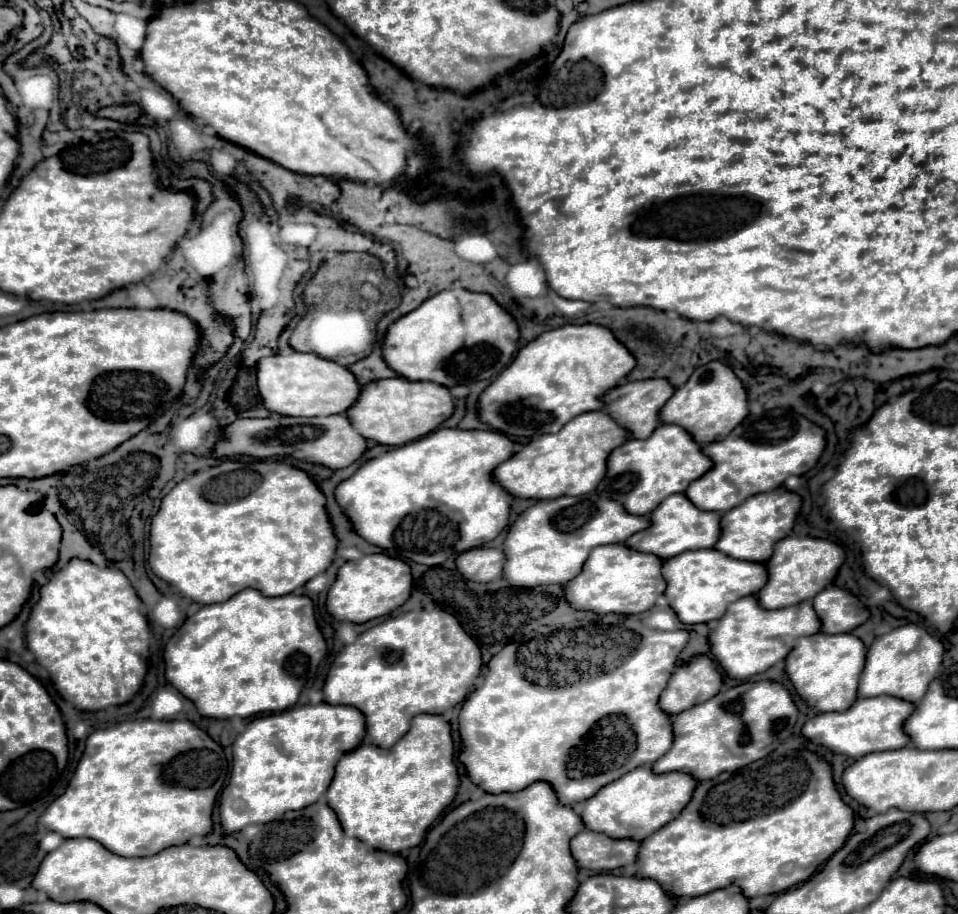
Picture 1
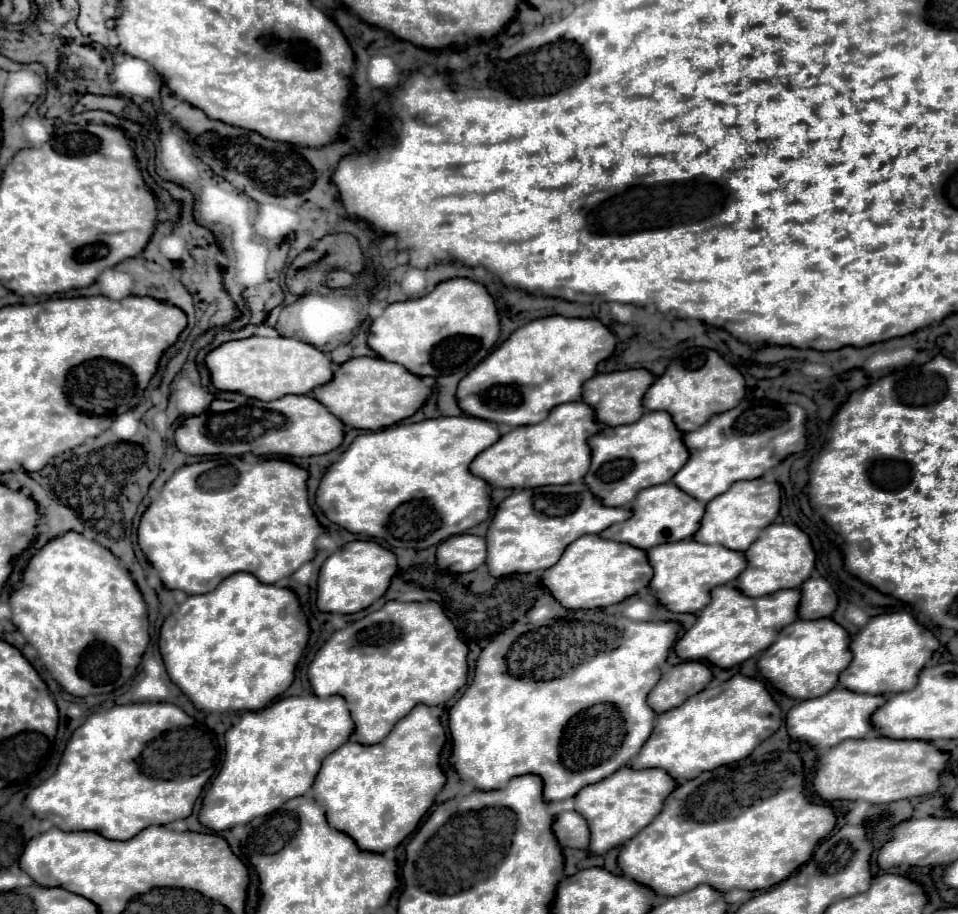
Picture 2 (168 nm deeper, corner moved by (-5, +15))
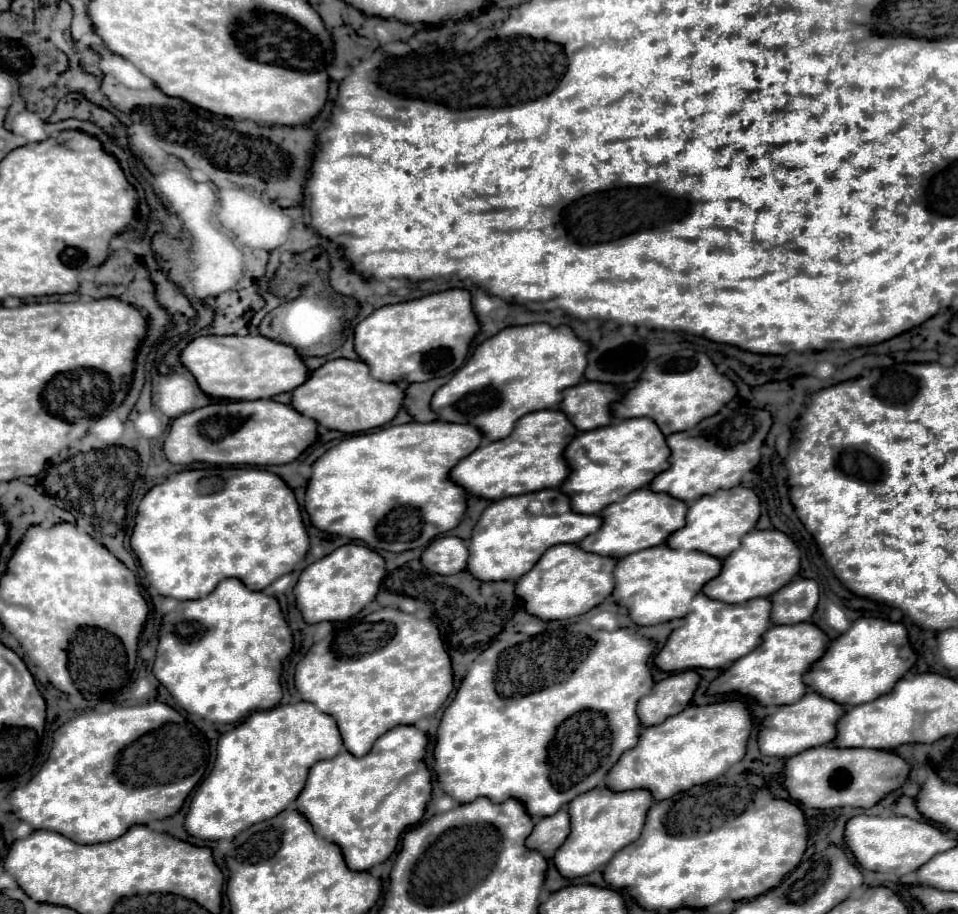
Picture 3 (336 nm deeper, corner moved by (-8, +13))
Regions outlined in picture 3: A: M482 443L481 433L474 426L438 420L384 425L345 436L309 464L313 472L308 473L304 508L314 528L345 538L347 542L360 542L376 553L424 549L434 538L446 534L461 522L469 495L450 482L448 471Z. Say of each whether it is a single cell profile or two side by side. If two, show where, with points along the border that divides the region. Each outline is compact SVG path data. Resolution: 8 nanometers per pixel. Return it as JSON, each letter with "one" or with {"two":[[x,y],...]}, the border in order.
{"A":"one"}

